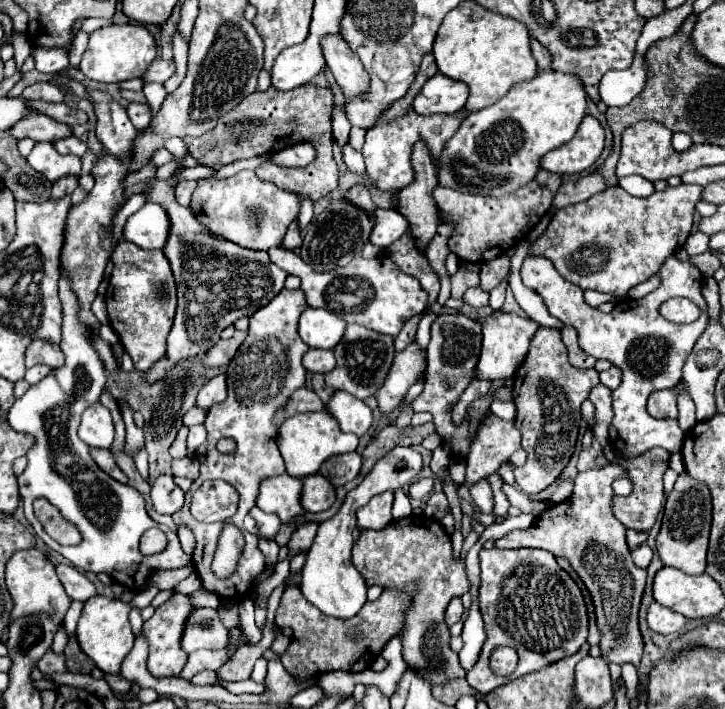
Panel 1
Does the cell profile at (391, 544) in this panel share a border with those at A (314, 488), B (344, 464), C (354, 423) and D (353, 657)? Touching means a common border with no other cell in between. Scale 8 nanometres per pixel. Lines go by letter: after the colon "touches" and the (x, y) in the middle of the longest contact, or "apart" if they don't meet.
A: apart
B: apart
C: apart
D: touches (409, 603)

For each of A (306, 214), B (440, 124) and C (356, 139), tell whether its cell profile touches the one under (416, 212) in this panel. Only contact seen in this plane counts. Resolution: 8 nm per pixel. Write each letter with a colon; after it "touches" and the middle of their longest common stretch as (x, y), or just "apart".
A: apart
B: touches (412, 162)
C: apart

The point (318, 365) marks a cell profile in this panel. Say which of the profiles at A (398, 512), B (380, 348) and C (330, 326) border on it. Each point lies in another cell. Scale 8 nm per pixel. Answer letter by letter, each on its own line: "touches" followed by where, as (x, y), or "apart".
A: apart
B: touches (335, 363)
C: touches (321, 348)

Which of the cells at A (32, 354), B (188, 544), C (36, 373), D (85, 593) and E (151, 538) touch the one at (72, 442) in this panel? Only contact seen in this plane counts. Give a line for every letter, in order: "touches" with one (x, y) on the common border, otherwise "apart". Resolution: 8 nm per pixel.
A: touches (63, 358)
B: touches (181, 545)
C: touches (42, 378)
D: touches (77, 567)
E: touches (157, 551)

